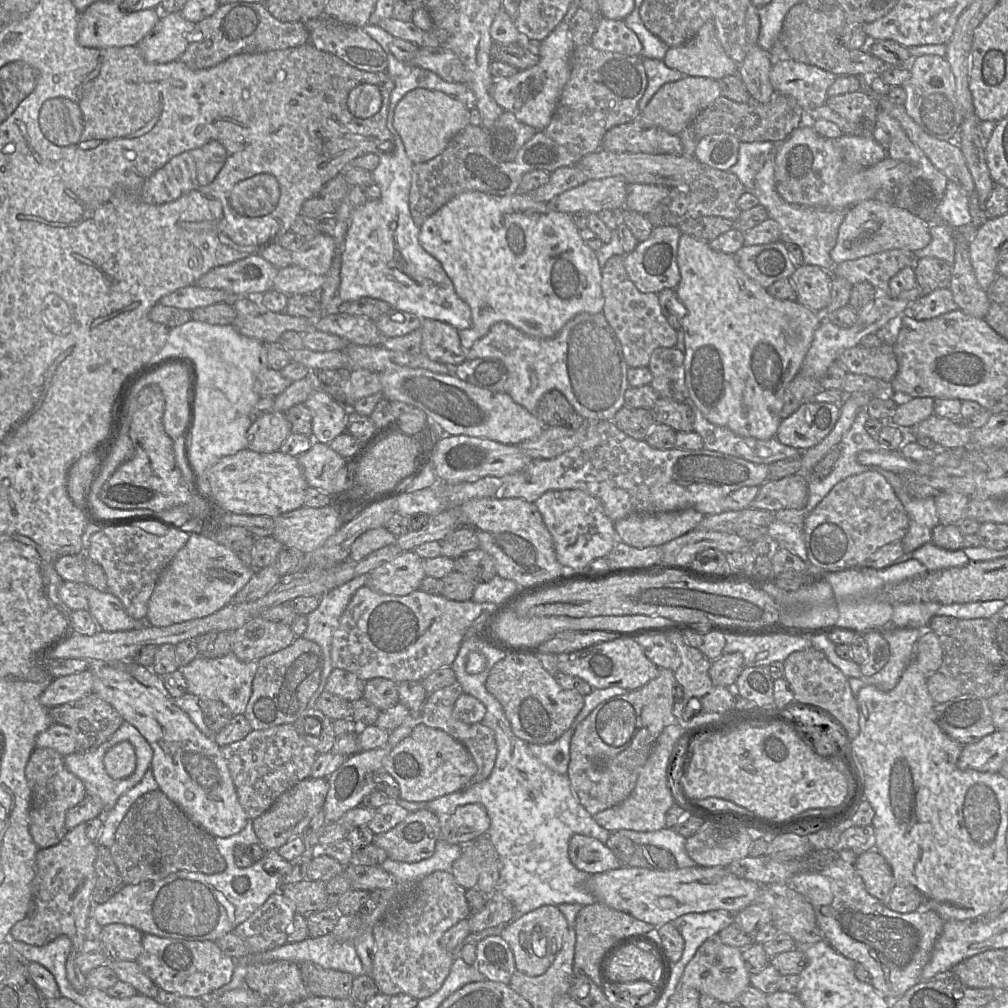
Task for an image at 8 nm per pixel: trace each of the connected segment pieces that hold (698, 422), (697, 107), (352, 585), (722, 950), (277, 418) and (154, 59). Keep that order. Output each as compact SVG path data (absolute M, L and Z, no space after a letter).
M690 398L684 403L691 408L694 414L693 431L702 437L704 449L767 465L801 456L800 450L782 444L775 437L767 440L744 437L726 427L714 425L704 418Z
M685 76L662 85L653 95L640 118L670 134L678 135L692 119L721 95L717 80L706 77Z
M363 574L329 591L320 597L318 607L307 615L308 626L301 637L317 643L324 657L320 683L308 701L307 708L315 707L317 700L325 688L327 679L334 668L331 661L331 644L340 618L352 596L360 587L366 585L367 581L368 574Z
M718 934L707 939L686 965L678 986L694 988L700 994L714 997L720 1003L737 1003L744 989L751 985L750 973L746 969L742 950L723 944L719 941Z
M273 411L254 420L247 431L247 448L262 454L280 449L292 433L286 413Z
M180 12L162 14L137 46L149 63L173 62L185 52L195 30L196 24L185 19Z

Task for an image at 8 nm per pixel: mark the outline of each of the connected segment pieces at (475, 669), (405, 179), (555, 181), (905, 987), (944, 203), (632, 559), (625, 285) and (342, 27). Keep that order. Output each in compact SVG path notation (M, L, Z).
M475 627L470 628L465 635L451 667L462 692L472 695L486 707L481 722L492 729L495 735L495 765L486 779L463 791L429 802L411 802L402 798L394 801L409 812L424 809L439 818L451 816L457 807L466 804L477 803L485 808L490 819L487 837L500 860L500 877L496 891L501 892L514 908L514 915L509 923L544 905L592 904L596 900L584 888L584 884L593 874L581 871L572 864L568 855L569 841L573 835L582 834L606 844L611 832L600 826L581 805L568 774L557 773L545 766L531 754L529 744L513 733L502 705L485 686L490 669L505 654L475 637L474 629Z
M410 67L405 76L395 78L387 117L387 127L395 141L395 152L380 155L379 164L372 171L373 183L381 189L380 198L367 201L353 208L350 213L344 239L338 302L372 297L388 302L393 309L410 312L424 319L439 320L460 331L472 325L471 309L456 293L441 263L420 244L420 227L414 223L409 208L414 163L408 158L403 141L393 126L394 111L399 100L417 88L440 91L455 97L466 91L468 86L447 82L421 67Z
M563 166L551 173L549 181L529 192L530 196L539 202L549 202L566 190L588 181L587 176L576 166Z
M838 856L821 869L796 873L788 880L788 884L812 905L823 940L841 955L862 964L870 974L872 986L883 998L898 999L920 981L923 968L931 958L945 923L936 912L928 909L910 913L891 910L866 891L864 882L854 867L854 861L843 860Z
M948 181L945 194L936 207L936 213L952 228L970 224L969 195L956 183Z
M622 541L617 544L606 556L608 569L638 569L654 565L661 561L661 548L649 546L636 548Z
M613 256L602 267L601 287L604 296L603 311L607 322L622 346L623 357L630 368L646 367L656 348L673 348L677 331L662 314L656 293L642 293L629 279L623 256Z
M326 15L306 23L310 32L309 42L317 49L331 53L347 64L363 71L387 71L387 53L377 41L364 32L362 27L345 24Z

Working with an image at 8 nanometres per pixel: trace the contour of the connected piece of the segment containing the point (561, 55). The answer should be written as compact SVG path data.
M562 21L546 37L540 41L537 49L539 62L525 70L519 70L510 77L494 80L491 87L491 96L504 111L512 112L522 123L537 131L543 131L550 123L562 90L570 77L571 54L575 48L568 29L568 23Z

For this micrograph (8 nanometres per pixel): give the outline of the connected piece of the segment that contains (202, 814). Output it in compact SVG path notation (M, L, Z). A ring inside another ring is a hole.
M106 663L92 665L93 693L108 702L124 719L133 725L148 741L152 750L152 773L158 789L174 802L194 823L213 837L227 838L239 833L247 824L248 817L239 803L237 792L221 747L214 738L204 735L172 698L163 696L157 689L137 681L126 668Z

